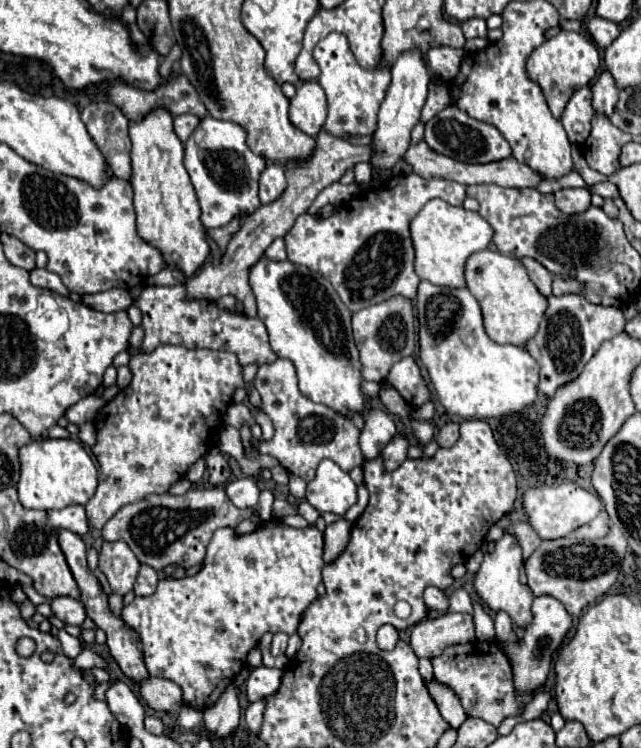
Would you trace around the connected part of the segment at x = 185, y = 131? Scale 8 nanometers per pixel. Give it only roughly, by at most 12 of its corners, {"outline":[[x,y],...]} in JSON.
{"outline":[[196,115],[174,117],[174,133],[182,143],[200,123]]}

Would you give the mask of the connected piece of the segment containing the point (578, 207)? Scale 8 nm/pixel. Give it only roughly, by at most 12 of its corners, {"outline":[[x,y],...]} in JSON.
{"outline":[[560,189],[556,207],[566,215],[590,207],[590,191]]}

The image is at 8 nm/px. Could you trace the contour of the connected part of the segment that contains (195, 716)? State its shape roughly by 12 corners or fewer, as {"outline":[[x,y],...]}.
{"outline":[[182,707],[176,723],[190,731],[202,723],[202,713]]}

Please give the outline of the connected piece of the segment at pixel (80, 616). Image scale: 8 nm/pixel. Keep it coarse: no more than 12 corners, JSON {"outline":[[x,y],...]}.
{"outline":[[56,597],[50,607],[66,625],[82,625],[84,605],[72,597]]}

